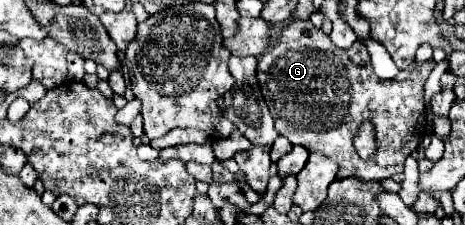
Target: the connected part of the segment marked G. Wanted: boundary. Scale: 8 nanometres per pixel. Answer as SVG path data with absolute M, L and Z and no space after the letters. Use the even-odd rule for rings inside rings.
M310 21L288 23L258 59L256 79L264 101L274 117L276 131L292 145L302 145L310 153L330 157L338 167L338 179L358 177L362 181L380 181L404 171L404 159L418 149L426 133L426 115L422 105L422 87L434 63L422 65L424 75L400 71L394 79L378 79L370 55L362 41L350 49L334 47L332 39ZM370 121L376 131L378 149L374 157L360 161L354 149L358 125Z

